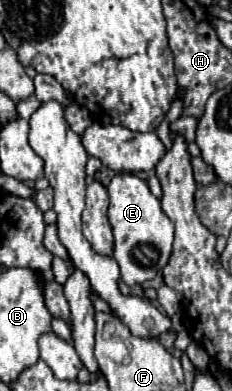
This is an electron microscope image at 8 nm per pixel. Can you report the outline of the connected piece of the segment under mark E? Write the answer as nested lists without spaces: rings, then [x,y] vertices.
[[[117,174],[107,186],[109,192],[109,222],[115,234],[113,258],[121,268],[121,280],[127,286],[145,284],[153,280],[171,256],[173,246],[173,222],[161,208],[159,198],[155,198],[145,180],[133,174]]]

